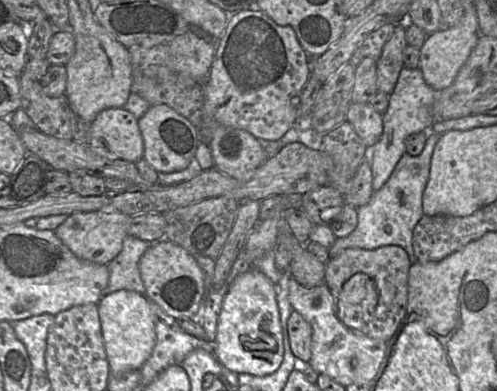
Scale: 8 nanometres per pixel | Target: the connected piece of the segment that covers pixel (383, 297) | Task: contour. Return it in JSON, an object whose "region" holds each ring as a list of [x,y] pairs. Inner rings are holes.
{"region":[[[387,245],[376,249],[349,248],[338,256],[329,258],[325,269],[325,283],[333,299],[333,310],[337,313],[339,295],[343,284],[356,273],[365,273],[375,283],[378,302],[373,318],[368,322],[368,329],[364,330],[367,337],[389,341],[405,317],[408,304],[408,278],[411,260],[401,246]]]}

